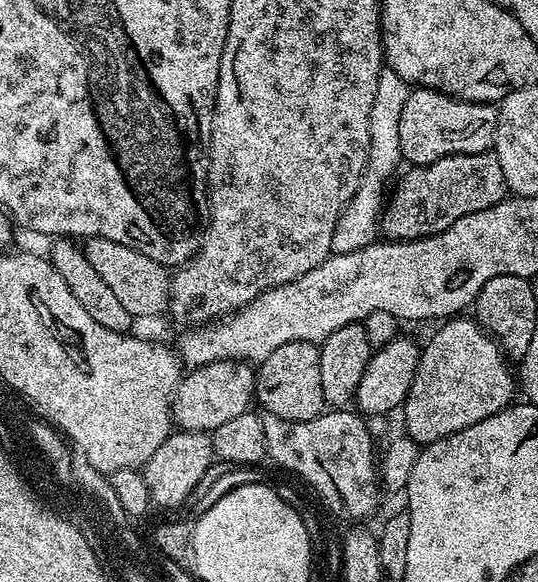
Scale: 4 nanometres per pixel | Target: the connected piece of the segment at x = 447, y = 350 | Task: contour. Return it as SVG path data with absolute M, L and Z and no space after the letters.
M456 316L444 321L443 326L422 347L419 355L419 367L413 378L413 384L402 404L403 426L406 437L416 444L436 442L445 436L453 436L481 420L496 414L498 410L512 405L517 398L517 378L512 363L500 348L499 343L482 330L471 316Z

